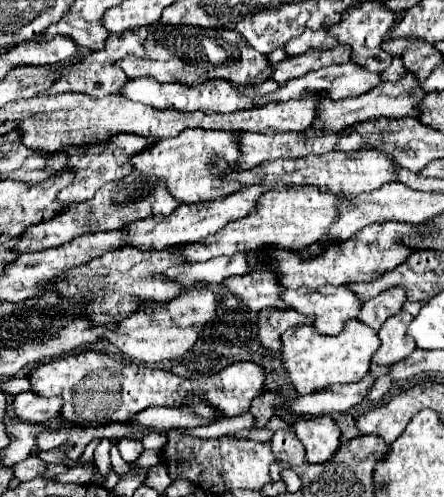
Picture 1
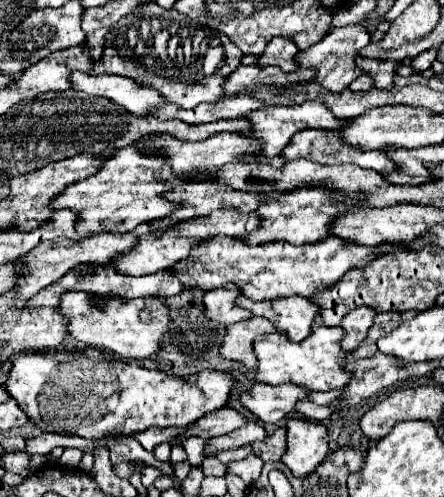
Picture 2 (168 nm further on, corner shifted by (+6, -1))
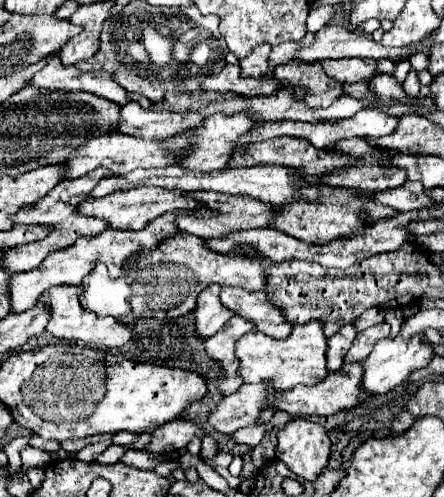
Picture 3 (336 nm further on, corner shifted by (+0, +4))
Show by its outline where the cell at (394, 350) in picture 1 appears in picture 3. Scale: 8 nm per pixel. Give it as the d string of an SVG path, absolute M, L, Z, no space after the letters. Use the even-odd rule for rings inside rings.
M386 322L376 324L376 326L372 326L372 328L360 332L360 334L354 338L352 348L346 352L344 362L358 362L358 360L364 360L364 358L372 352L374 344L376 344L380 338L386 338L388 334L390 334L390 326L388 326Z

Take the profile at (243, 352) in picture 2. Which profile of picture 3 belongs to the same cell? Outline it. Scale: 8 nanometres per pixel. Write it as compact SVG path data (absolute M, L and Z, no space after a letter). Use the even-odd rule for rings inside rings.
M232 316L220 332L216 332L210 340L204 342L204 350L208 358L212 358L224 374L224 382L220 384L222 396L236 392L242 386L242 378L238 376L238 358L234 356L234 344L240 336L244 336L252 328L254 326L248 320L240 316Z

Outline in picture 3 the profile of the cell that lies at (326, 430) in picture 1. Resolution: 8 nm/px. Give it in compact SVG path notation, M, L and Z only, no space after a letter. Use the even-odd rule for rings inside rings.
M294 418L282 430L278 430L276 438L276 458L282 460L298 478L316 480L326 468L330 438L320 424Z

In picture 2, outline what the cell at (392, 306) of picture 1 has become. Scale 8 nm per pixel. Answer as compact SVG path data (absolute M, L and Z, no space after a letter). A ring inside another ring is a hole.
M356 307L352 313L348 313L342 321L342 329L346 331L344 335L344 349L356 349L356 345L360 345L360 341L366 337L368 329L374 325L374 317L376 317L376 309L368 309L368 307Z

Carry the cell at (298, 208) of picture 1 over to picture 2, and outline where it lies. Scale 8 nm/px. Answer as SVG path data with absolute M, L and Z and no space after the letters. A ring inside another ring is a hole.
M216 209L206 217L196 217L196 219L188 219L188 221L174 225L162 237L142 237L130 253L114 257L110 261L110 267L118 269L120 273L128 273L128 275L150 275L150 273L174 267L178 261L188 257L188 253L192 251L194 245L198 245L200 241L208 241L208 237L226 235L226 237L242 239L244 235L260 229L260 225L262 225L262 221L260 221L258 213L244 213L240 209Z

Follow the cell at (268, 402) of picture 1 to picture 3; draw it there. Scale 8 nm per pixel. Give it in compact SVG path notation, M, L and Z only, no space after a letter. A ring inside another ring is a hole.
M172 420L172 422L162 424L160 428L156 428L150 444L144 446L142 450L148 452L148 454L154 454L154 456L174 452L174 450L182 450L192 440L192 436L202 438L202 428L192 424L192 422Z

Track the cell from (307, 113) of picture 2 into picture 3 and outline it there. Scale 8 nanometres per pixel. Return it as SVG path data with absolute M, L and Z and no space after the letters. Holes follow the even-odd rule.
M216 112L216 114L206 118L206 124L202 124L202 128L194 128L190 132L182 132L182 134L172 136L170 140L166 140L166 148L170 148L170 152L178 152L178 148L186 148L186 144L190 144L190 148L194 148L194 152L190 156L186 156L186 160L178 160L180 168L220 170L230 160L232 150L236 148L238 136L246 134L248 130L252 130L256 126L258 126L258 122L252 120L252 112L238 112L238 114L232 114L232 116Z

